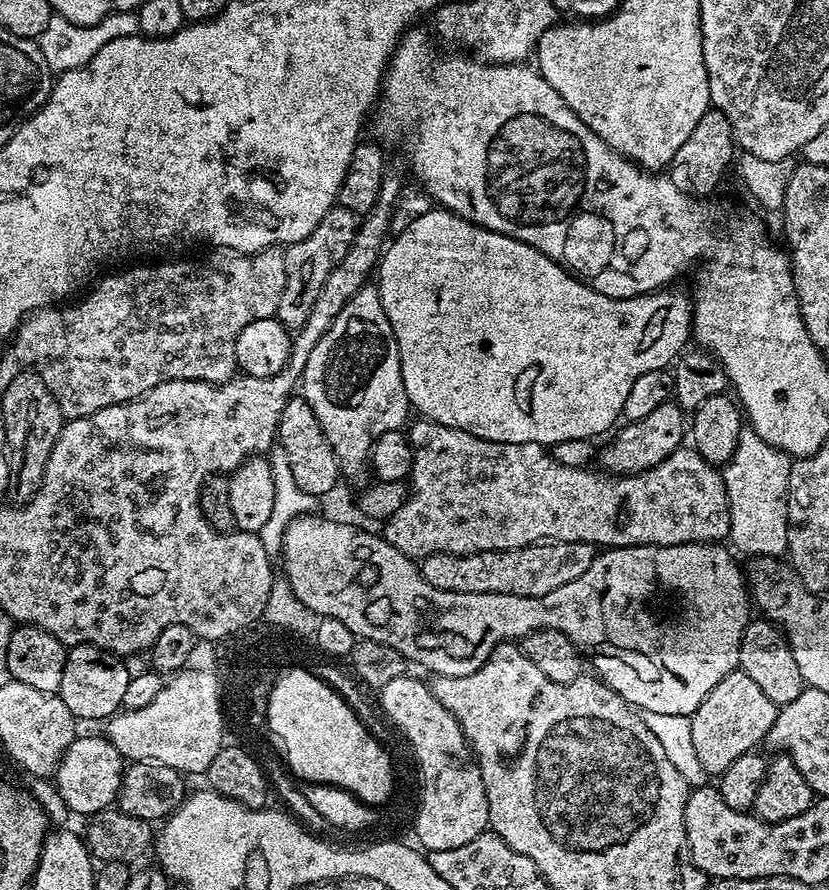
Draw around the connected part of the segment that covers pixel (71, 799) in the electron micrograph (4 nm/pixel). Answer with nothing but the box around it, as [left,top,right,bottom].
[55,735,125,818]

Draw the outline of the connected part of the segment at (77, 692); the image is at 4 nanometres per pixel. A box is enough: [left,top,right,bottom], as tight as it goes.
[58,644,132,722]

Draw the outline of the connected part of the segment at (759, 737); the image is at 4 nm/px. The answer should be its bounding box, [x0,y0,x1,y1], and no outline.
[690,670,778,774]

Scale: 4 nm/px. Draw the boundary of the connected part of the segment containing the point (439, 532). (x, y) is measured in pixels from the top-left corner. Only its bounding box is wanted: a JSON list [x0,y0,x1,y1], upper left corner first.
[382,418,731,558]

